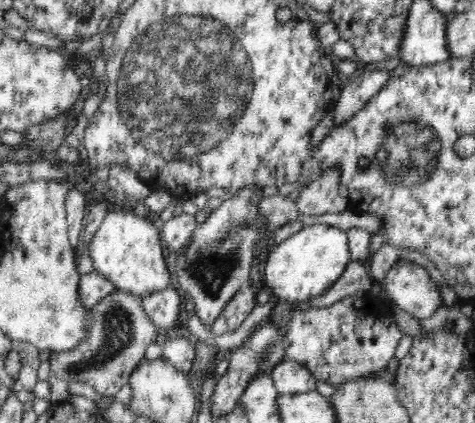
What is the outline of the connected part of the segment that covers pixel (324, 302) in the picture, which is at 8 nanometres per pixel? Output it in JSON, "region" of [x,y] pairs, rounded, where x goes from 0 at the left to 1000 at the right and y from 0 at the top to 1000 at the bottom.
{"region":[[[739,615],[726,634],[726,643],[701,667],[701,671],[676,695],[646,714],[613,716],[621,730],[646,735],[655,728],[686,728],[707,719],[728,702],[762,704],[766,690],[781,681],[785,657],[777,652],[764,622]]]}

